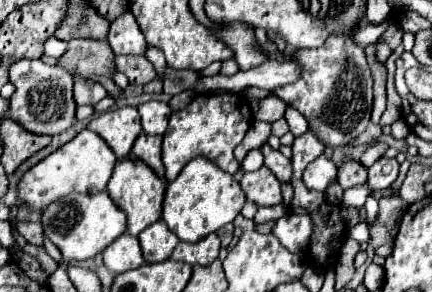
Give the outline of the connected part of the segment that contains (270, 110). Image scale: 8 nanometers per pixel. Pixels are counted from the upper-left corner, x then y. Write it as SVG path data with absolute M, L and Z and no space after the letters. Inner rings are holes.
M269 95L269 97L265 97L259 103L259 113L255 115L255 119L257 121L269 121L269 123L273 123L273 121L277 121L277 119L281 119L285 115L287 107L289 107L287 101Z

